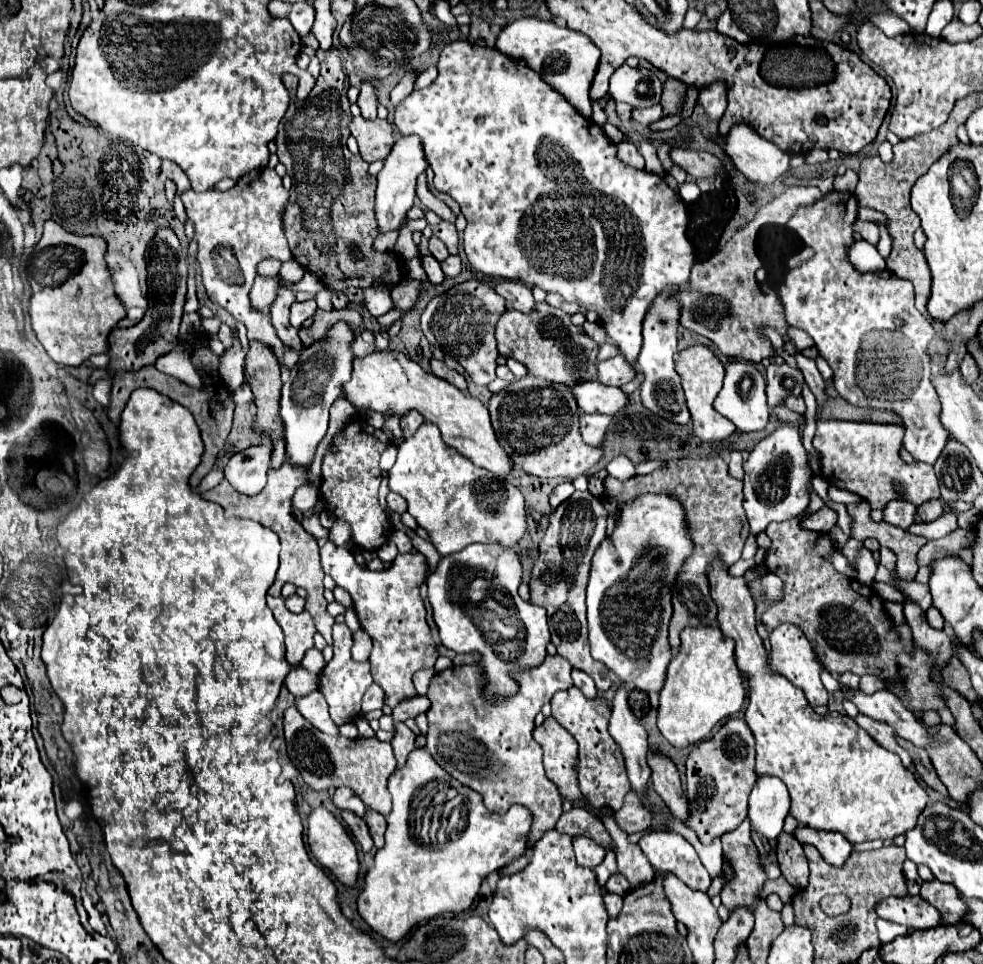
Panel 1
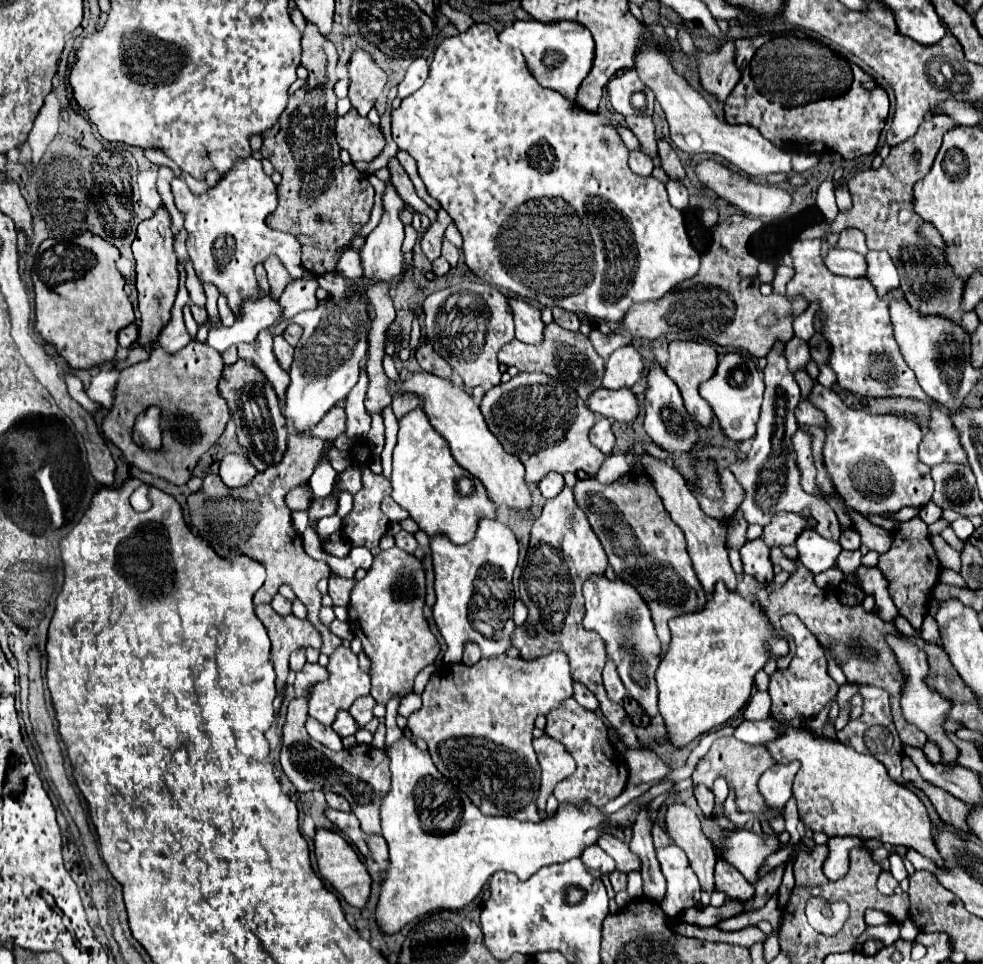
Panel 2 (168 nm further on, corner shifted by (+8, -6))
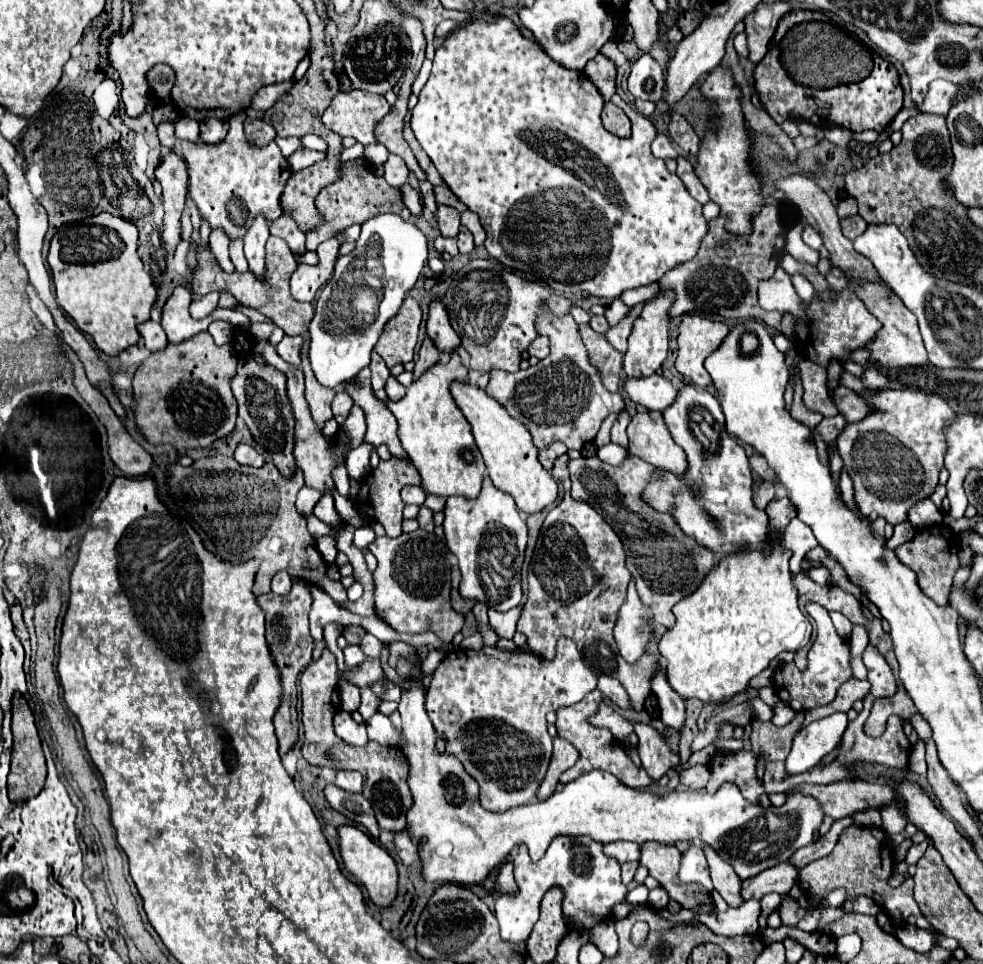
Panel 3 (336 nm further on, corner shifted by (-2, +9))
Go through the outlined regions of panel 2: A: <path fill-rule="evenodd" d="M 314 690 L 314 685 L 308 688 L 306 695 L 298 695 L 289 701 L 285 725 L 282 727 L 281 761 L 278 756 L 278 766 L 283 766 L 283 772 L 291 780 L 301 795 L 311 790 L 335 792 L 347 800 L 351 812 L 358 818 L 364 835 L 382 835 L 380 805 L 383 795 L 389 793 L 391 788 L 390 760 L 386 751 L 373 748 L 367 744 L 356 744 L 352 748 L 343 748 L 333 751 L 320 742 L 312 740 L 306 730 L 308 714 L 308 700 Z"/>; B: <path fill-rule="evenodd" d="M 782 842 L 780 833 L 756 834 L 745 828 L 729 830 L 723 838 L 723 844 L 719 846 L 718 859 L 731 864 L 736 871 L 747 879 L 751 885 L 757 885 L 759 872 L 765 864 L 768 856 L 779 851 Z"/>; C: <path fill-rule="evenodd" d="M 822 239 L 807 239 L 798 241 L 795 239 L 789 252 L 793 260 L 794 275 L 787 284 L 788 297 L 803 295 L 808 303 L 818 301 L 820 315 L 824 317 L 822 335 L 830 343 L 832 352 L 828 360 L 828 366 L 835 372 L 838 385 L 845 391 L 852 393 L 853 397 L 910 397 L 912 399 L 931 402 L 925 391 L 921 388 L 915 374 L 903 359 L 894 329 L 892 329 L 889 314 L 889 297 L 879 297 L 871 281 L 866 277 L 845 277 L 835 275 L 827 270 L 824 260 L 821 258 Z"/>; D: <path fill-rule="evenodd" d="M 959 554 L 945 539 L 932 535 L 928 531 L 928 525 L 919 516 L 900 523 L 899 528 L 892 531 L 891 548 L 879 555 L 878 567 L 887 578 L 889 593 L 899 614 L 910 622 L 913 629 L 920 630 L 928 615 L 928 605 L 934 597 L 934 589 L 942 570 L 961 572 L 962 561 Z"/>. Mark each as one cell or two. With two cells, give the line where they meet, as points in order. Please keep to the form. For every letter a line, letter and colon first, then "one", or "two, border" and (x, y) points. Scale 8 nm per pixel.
A: one
B: one
C: one
D: two, border (931, 534), (929, 537), (939, 557), (942, 569)

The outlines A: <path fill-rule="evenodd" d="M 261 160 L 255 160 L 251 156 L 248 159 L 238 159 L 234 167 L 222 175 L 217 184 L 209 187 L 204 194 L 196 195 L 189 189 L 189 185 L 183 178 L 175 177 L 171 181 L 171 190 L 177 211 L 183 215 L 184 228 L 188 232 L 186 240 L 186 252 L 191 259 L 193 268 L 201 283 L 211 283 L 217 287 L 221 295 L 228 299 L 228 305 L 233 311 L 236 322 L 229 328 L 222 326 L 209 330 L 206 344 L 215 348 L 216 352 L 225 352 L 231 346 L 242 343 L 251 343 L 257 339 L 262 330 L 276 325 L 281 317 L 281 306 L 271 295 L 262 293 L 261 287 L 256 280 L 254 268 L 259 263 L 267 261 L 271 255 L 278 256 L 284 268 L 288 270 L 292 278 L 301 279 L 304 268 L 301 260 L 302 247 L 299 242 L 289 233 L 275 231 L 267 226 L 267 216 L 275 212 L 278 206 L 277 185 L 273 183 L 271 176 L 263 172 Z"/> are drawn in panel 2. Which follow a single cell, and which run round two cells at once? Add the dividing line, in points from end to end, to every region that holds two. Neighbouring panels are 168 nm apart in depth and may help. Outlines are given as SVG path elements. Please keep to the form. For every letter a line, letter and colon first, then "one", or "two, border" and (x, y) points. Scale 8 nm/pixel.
A: two, border (262, 293), (253, 297), (247, 296), (239, 304), (238, 317)

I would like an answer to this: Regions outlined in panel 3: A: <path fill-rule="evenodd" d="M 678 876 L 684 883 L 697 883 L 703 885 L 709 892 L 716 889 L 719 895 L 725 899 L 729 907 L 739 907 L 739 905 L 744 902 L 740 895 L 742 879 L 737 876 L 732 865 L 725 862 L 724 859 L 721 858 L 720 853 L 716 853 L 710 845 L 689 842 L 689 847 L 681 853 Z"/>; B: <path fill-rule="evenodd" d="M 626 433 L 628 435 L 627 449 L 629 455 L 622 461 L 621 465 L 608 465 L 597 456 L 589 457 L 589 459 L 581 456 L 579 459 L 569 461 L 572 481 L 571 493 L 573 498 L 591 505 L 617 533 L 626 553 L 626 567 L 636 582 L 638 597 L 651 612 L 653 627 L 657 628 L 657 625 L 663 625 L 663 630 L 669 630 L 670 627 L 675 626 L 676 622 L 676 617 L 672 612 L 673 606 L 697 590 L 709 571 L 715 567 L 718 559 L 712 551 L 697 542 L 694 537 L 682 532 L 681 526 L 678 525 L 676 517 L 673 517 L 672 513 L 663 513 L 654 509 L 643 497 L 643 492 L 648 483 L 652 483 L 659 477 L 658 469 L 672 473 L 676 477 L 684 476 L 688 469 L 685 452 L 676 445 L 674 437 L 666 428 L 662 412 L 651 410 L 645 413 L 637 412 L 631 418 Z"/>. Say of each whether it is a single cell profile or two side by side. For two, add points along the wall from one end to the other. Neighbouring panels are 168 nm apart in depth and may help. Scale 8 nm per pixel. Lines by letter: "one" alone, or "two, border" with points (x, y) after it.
A: two, border (703, 845), (701, 847), (702, 853), (709, 869), (711, 884), (714, 888)
B: two, border (629, 454), (638, 456), (658, 468)

